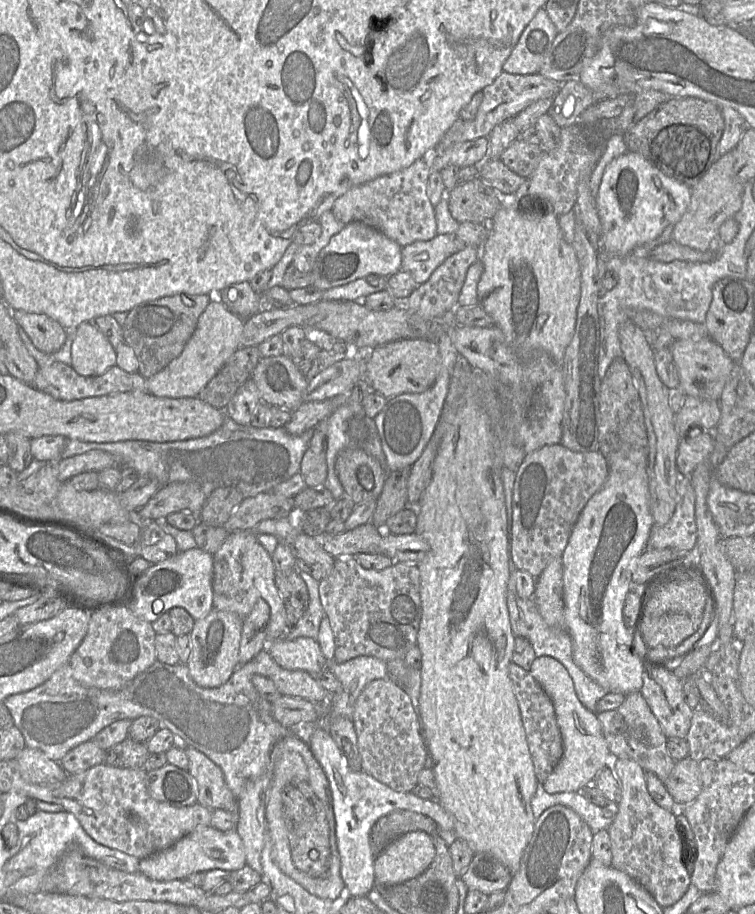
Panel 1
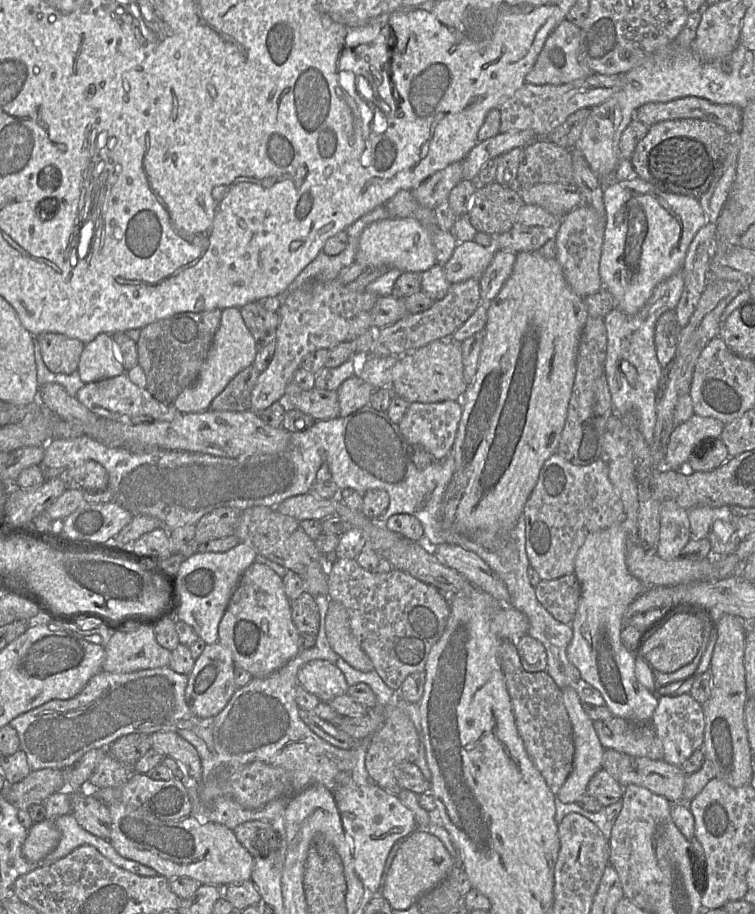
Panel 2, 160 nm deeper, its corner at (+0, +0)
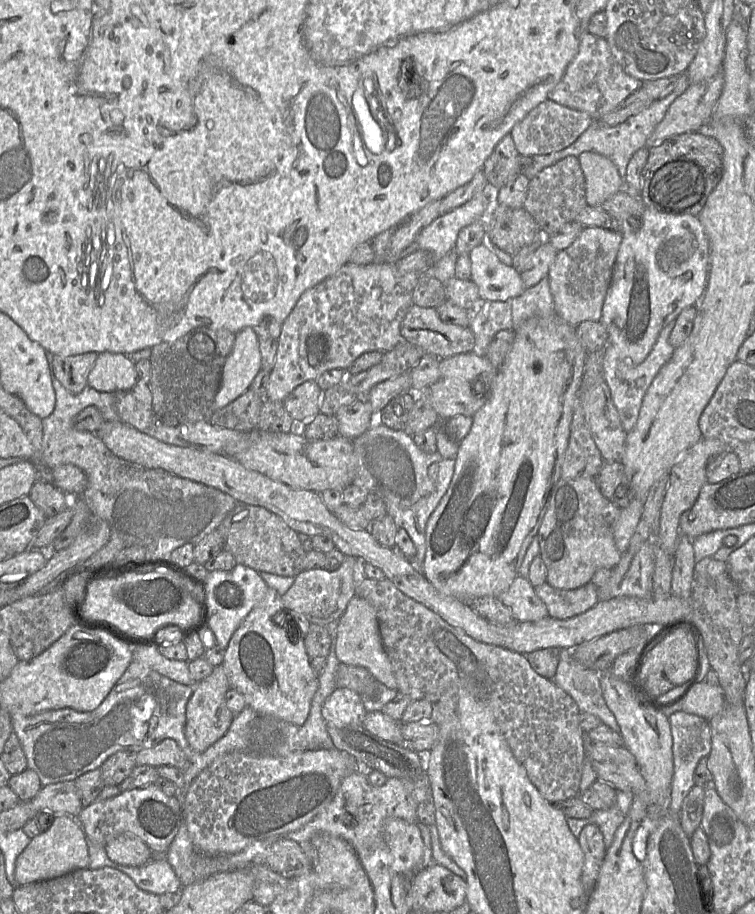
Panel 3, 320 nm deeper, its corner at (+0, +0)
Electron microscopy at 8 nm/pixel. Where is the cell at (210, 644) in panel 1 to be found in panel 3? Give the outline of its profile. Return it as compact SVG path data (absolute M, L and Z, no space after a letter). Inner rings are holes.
M223 665L214 667L208 677L193 684L193 694L186 707L185 734L192 749L203 752L222 738L229 730L234 714L226 705L226 693L230 684Z

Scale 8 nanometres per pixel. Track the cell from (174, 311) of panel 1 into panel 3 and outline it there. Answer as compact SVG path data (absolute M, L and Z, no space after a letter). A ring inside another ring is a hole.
M198 327L174 342L153 346L149 358L149 386L155 415L172 424L210 421L216 411L215 397L221 388L225 361L234 341L235 334L229 330Z

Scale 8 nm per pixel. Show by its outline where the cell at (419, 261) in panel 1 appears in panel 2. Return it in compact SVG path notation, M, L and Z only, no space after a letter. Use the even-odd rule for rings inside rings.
M465 241L456 245L453 255L442 267L451 283L462 282L469 278L479 280L493 257L494 252L491 249L486 249L474 241Z

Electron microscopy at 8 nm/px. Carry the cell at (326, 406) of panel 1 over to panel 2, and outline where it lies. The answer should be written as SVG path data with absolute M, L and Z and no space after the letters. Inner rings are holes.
M352 376L345 380L336 393L338 396L340 417L348 416L356 410L369 405L375 388L359 377Z

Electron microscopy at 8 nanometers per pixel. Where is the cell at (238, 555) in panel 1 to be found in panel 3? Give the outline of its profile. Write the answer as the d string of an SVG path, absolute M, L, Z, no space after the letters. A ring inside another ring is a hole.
M269 588L264 598L254 606L239 625L225 650L222 665L230 687L244 696L248 707L259 714L298 726L306 722L312 700L319 688L318 676L310 665L310 657L306 651L303 637L287 610L284 609L282 596L276 590ZM280 612L284 612L286 615L286 626L280 626L274 622L274 617Z

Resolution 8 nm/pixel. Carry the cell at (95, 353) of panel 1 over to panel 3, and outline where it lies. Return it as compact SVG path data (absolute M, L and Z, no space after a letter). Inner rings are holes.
M102 352L88 376L88 386L99 392L126 392L133 389L138 379L129 355Z

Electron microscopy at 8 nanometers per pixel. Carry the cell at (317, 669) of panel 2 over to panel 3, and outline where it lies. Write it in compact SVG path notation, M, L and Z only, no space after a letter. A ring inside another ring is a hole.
M336 688L322 706L326 723L337 728L362 726L367 712L361 696L348 688Z

